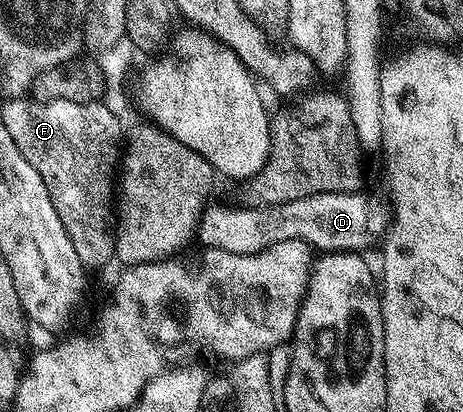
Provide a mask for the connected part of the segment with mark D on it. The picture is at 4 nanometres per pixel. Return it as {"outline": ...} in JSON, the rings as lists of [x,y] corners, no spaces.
{"outline":[[[360,192],[355,193],[320,193],[319,195],[311,195],[303,199],[295,199],[287,203],[279,203],[278,205],[262,205],[260,207],[240,207],[241,209],[227,209],[223,205],[210,204],[205,212],[201,214],[201,224],[199,226],[199,241],[201,237],[201,245],[210,249],[222,249],[223,251],[231,251],[232,253],[262,253],[265,249],[271,248],[275,243],[283,243],[287,239],[299,239],[306,241],[308,245],[312,245],[314,250],[324,251],[325,253],[357,253],[369,241],[369,205],[361,198]]]}

